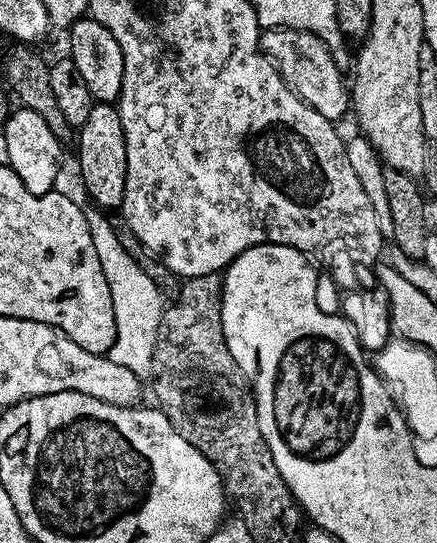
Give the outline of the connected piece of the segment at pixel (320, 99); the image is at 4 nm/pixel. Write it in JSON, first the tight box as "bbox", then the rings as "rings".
{"bbox":[259,28,349,122],"rings":[[[263,28],[259,34],[259,51],[270,58],[281,78],[317,114],[339,122],[349,112],[349,88],[343,85],[340,65],[336,64],[327,43],[311,32],[296,28]]]}

